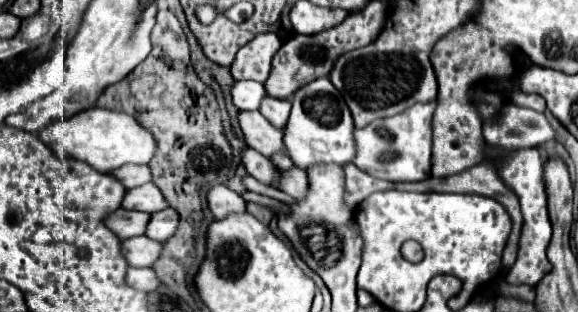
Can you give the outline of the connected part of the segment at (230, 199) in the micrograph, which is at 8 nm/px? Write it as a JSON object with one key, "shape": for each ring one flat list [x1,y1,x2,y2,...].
{"shape":[[216,184,214,188,208,190,206,194,208,200,208,210,214,214,214,218,224,218,228,212,244,212,246,202,240,198,240,194,232,192,224,184]]}

